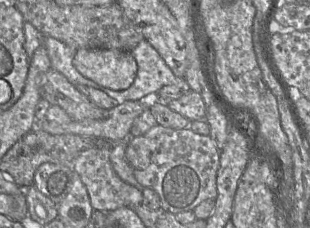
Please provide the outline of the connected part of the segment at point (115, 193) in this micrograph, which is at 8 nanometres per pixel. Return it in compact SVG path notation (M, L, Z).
M104 143L102 146L96 146L82 151L72 163L73 170L80 176L82 183L86 187L90 203L94 210L111 211L120 207L131 207L134 203L137 205L142 203L141 191L123 181L115 172L110 161L111 143Z

